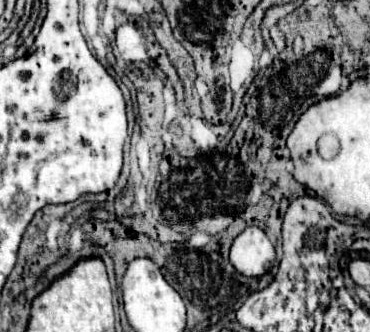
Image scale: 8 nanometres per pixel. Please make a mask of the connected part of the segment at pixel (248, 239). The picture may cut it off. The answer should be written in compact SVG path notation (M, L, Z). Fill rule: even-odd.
M249 226L233 240L229 260L243 276L263 276L275 262L275 248L259 226Z

